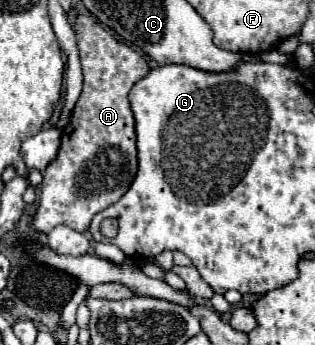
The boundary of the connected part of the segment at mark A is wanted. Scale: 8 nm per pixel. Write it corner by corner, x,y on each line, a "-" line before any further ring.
91,16
77,18
75,36
85,80
73,114
63,128
59,154
41,172
43,186
33,228
45,234
59,224
87,232
91,218
117,202
129,190
137,174
137,136
135,118
129,108
129,90
149,74
147,60
131,46
111,36

